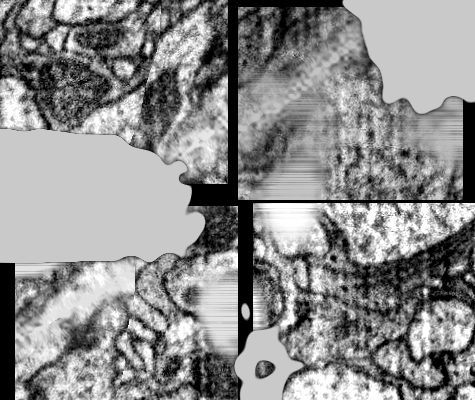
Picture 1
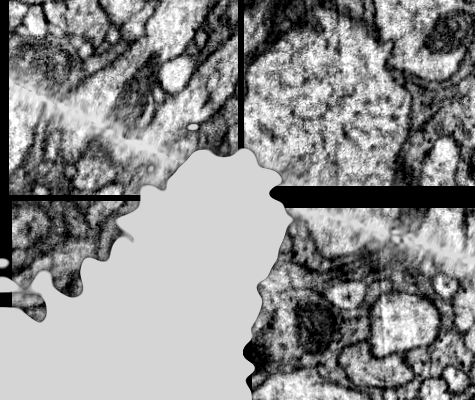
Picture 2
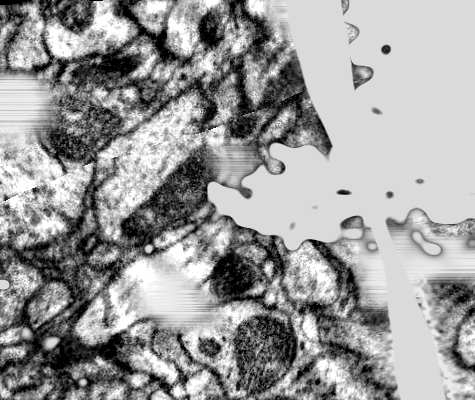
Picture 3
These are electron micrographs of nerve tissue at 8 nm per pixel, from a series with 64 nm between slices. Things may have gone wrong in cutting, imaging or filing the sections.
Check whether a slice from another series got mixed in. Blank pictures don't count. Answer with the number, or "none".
none

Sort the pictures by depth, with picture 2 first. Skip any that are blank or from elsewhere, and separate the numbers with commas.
2, 1, 3

